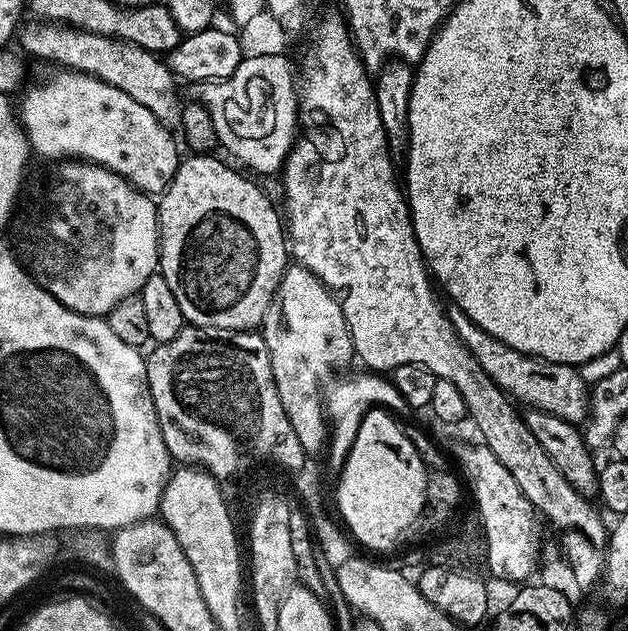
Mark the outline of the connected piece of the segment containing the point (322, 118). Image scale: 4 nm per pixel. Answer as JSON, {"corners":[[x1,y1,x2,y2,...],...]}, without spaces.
{"corners":[[338,17,317,22,313,23,309,31,310,43,302,58,302,70,300,66,300,137,295,141,286,158,286,165,280,171,282,190,286,193,284,222,288,227,289,253,297,265,315,274,336,295,342,305,348,332,352,336,357,361,366,365,363,367,374,372,393,372,400,368,400,364,420,364,437,378,456,384,460,396,464,396,469,421,474,421,482,437,479,439,495,454,496,460,500,460,500,464,512,472,512,480,520,484,520,492,524,492,535,511,539,515,544,514,558,529,562,537,562,550,566,553,566,562,570,565,570,574,575,584,597,587,602,569,606,566,608,537,608,526,602,523,598,515,599,507,587,495,572,488,568,480,564,480,560,468,552,464,548,452,544,452,536,436,528,432,528,424,519,407,490,379,488,372,476,364,476,356,472,356,460,336,456,336,456,328,450,323,447,307,442,307,443,299,436,293,432,275,426,268,426,261,422,259,414,235,414,225,410,222,410,208,400,189,399,179,398,182,394,179,396,162,391,157,380,112,377,111,375,83,362,63,362,56,355,47,345,21]]}

